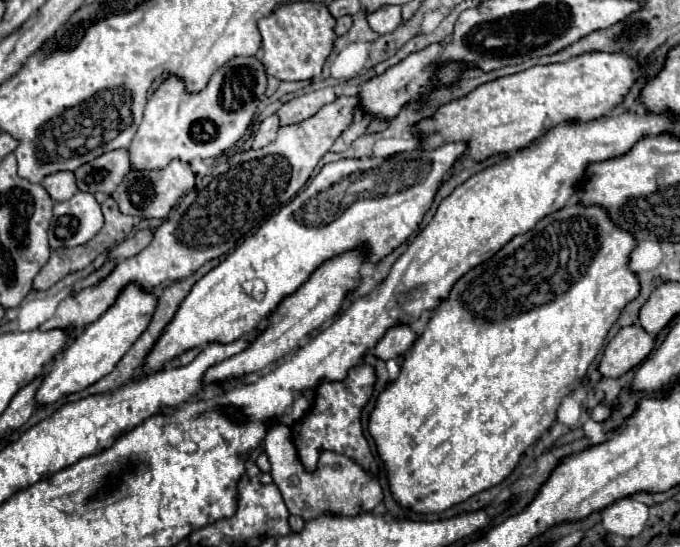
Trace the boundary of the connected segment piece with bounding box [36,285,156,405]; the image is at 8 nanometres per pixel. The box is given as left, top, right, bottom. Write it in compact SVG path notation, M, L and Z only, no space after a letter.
M128 285L120 293L118 301L98 321L88 325L88 329L82 335L78 335L62 351L62 357L54 359L50 373L46 373L42 377L42 383L36 391L36 403L38 405L52 405L58 399L62 399L64 395L78 393L78 391L90 387L92 383L96 383L98 379L102 379L104 375L108 375L114 369L114 365L122 359L126 349L130 349L130 345L142 335L142 331L150 323L150 317L154 313L154 305L156 305L154 295L144 293L136 285Z

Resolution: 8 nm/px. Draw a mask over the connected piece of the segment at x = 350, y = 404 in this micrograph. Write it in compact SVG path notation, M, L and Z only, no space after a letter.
M360 363L360 365L354 365L342 381L324 381L316 387L314 405L298 423L292 425L294 445L298 449L298 457L306 471L310 473L316 471L318 451L330 449L334 453L346 455L370 475L378 475L378 463L370 451L370 445L362 433L362 423L360 423L362 409L368 405L372 397L374 383L376 383L376 369L368 363Z

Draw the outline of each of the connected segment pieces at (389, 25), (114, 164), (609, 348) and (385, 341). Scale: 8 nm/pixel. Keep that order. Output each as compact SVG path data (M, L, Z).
M386 5L368 15L368 25L380 35L392 33L400 23L402 23L402 13L398 5Z
M116 149L78 167L74 171L74 177L78 189L84 193L100 191L104 195L112 195L128 171L130 171L128 151Z
M640 325L622 327L604 349L598 371L602 377L620 377L642 363L654 349L654 337Z
M396 325L396 327L390 327L384 337L376 343L374 347L374 355L388 361L392 357L400 357L404 353L410 351L410 347L414 345L416 341L416 333L410 329L410 325Z

